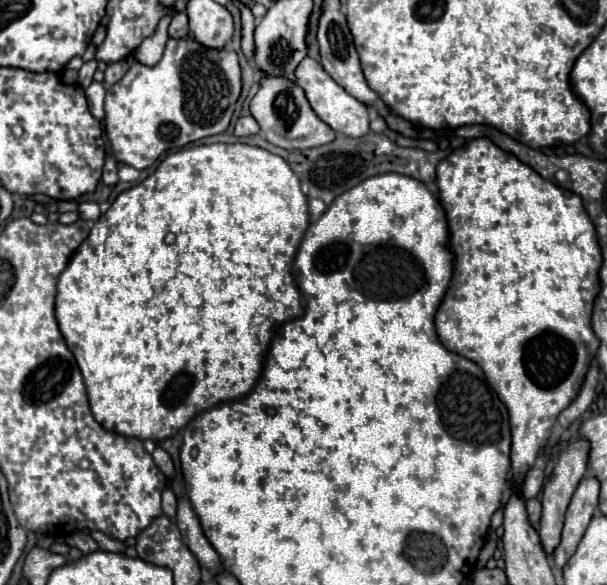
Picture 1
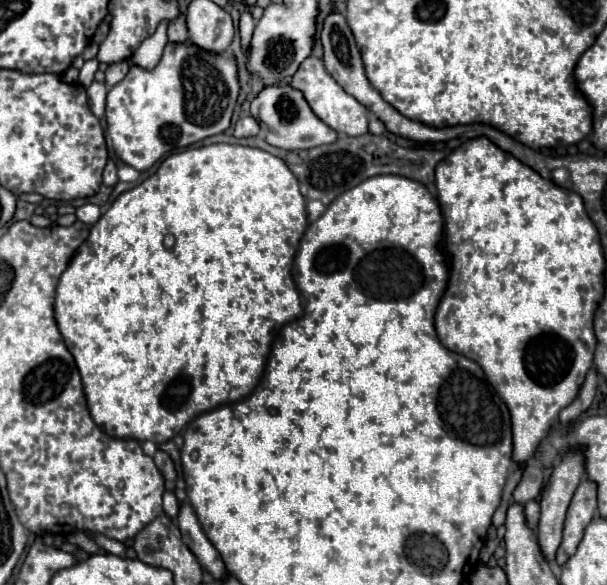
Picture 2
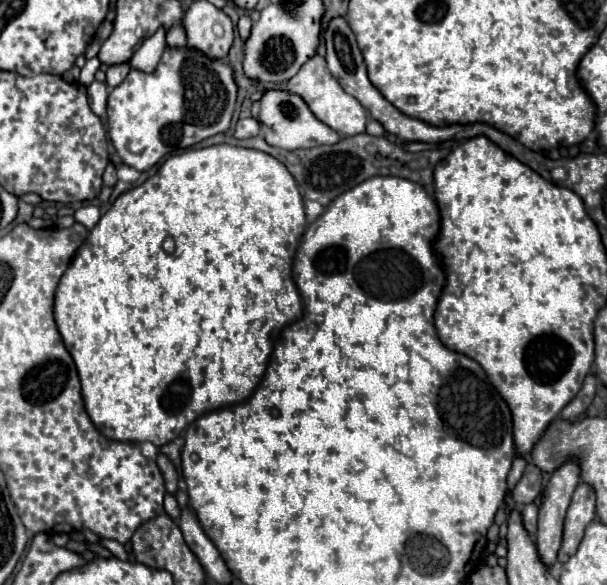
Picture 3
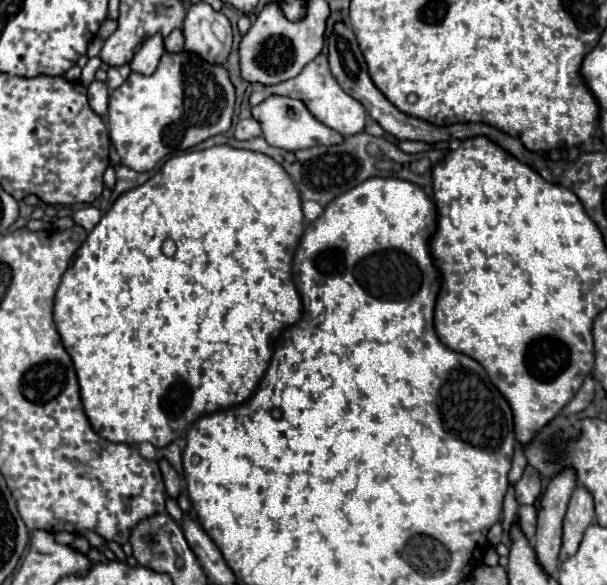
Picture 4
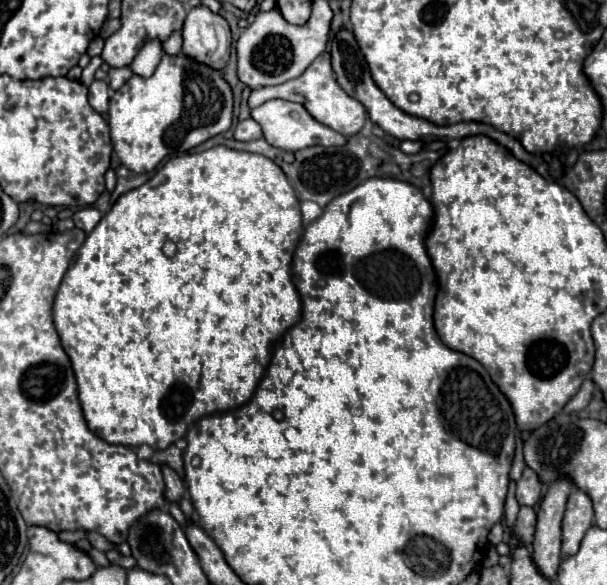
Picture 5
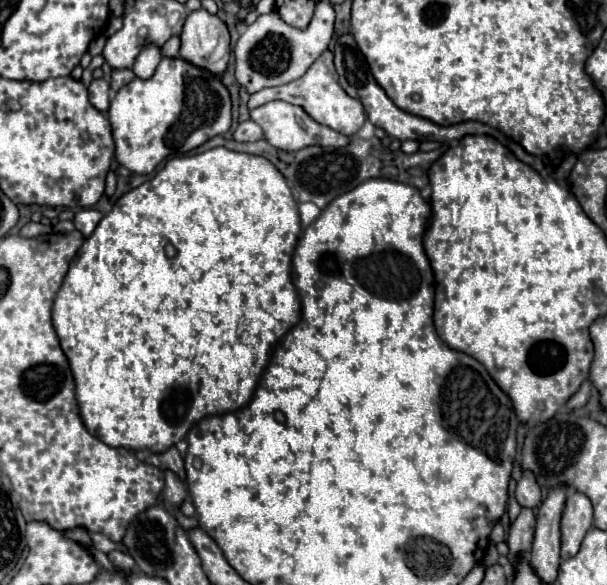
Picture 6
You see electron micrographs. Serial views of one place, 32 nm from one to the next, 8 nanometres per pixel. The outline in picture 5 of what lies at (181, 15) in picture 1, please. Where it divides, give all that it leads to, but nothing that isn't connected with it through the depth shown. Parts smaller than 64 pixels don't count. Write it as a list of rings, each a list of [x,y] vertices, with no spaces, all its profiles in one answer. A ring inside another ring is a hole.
[[[172,32],[170,38],[164,42],[164,52],[166,54],[180,54],[182,52],[182,34],[180,32]]]

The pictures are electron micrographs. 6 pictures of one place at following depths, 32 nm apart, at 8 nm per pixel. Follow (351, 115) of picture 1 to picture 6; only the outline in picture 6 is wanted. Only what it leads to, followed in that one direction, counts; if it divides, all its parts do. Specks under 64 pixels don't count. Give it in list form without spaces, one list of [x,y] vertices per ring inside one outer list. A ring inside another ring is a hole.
[[[326,50],[320,54],[320,58],[308,68],[308,72],[304,76],[300,76],[298,80],[292,80],[288,84],[282,84],[282,86],[276,86],[276,88],[262,88],[254,94],[250,94],[250,100],[248,100],[248,108],[258,108],[270,100],[284,100],[284,102],[290,102],[290,104],[300,104],[316,122],[344,134],[344,136],[352,136],[356,134],[364,120],[366,120],[366,112],[364,112],[364,106],[356,100],[356,98],[350,98],[338,84],[336,80],[336,70],[334,70],[334,62],[332,62],[332,52]]]

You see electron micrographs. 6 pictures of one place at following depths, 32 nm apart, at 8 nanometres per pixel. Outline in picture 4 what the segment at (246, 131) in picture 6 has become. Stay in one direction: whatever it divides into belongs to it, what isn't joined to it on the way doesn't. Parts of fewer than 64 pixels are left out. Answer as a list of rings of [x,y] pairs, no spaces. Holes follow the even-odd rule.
[[[254,118],[240,120],[236,124],[236,130],[234,130],[234,138],[238,138],[238,140],[250,140],[250,138],[256,138],[260,134],[262,134],[260,132],[260,124]]]

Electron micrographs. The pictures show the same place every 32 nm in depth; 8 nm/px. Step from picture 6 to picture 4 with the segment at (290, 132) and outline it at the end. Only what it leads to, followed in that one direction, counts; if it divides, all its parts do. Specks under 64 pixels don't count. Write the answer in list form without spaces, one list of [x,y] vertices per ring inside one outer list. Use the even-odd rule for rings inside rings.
[[[272,94],[266,100],[262,100],[260,104],[252,106],[252,118],[260,122],[262,126],[262,136],[266,138],[266,142],[270,146],[282,148],[282,150],[300,150],[300,148],[312,148],[316,144],[340,144],[340,140],[344,140],[336,130],[328,128],[326,124],[318,122],[310,110],[306,108],[306,104],[298,98],[288,98],[288,96],[278,96]]]

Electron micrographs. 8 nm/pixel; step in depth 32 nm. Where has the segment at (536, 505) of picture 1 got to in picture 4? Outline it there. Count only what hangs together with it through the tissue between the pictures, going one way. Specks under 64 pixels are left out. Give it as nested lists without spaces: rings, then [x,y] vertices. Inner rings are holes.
[[[520,506],[518,508],[518,524],[524,534],[532,540],[536,532],[536,506]]]

